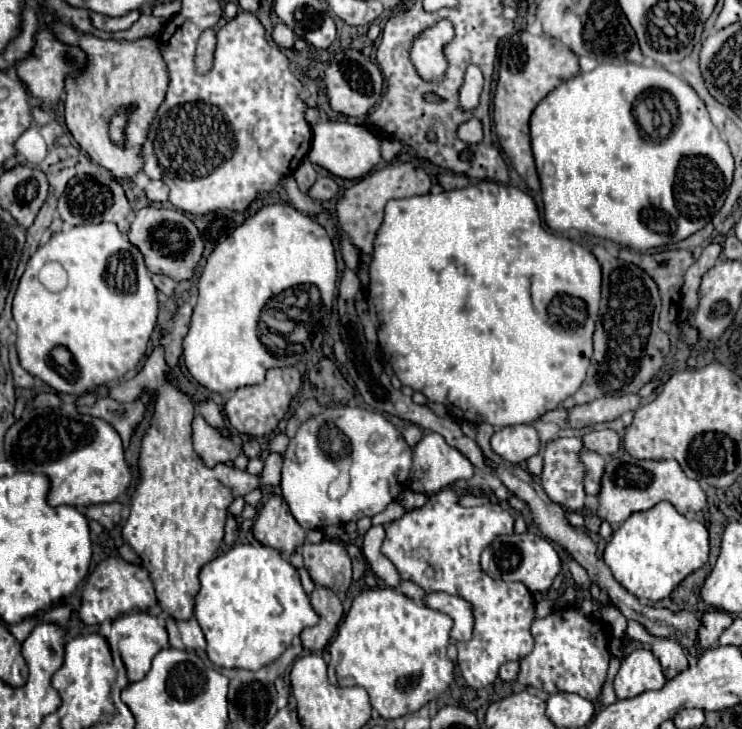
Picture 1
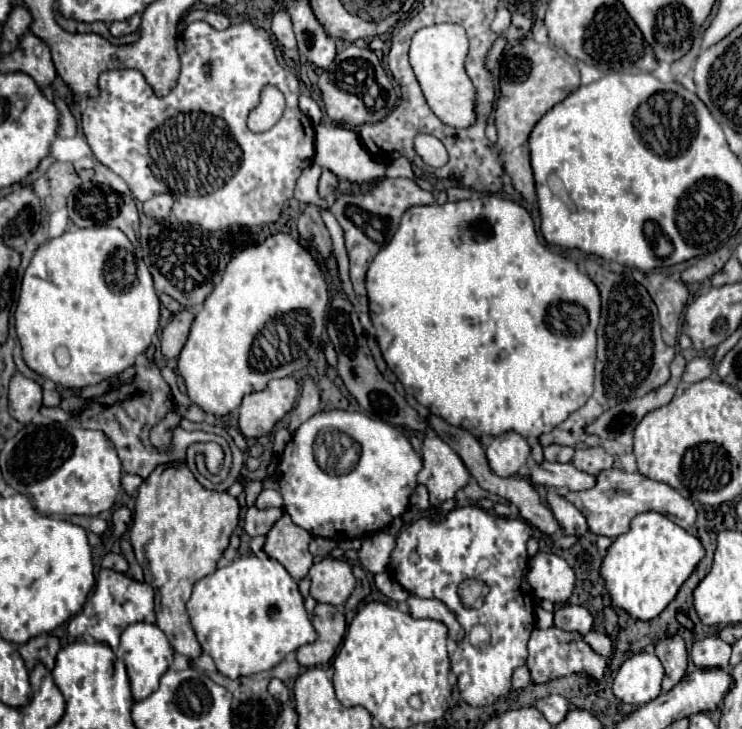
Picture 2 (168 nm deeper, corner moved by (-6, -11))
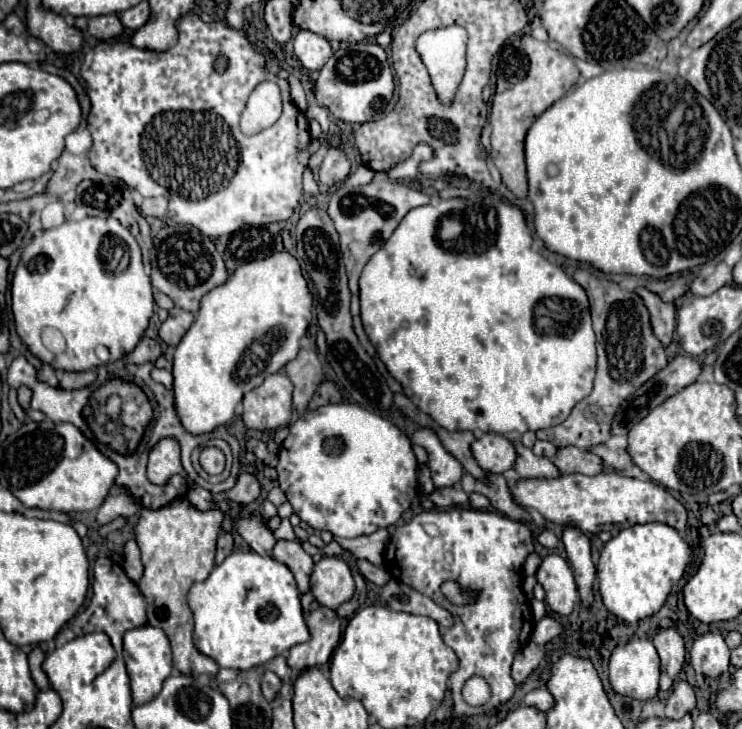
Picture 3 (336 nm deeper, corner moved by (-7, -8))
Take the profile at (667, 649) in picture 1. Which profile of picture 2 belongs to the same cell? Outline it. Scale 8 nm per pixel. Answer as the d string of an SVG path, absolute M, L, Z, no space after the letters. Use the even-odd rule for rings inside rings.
M671 637L671 639L663 639L657 643L655 647L655 655L659 657L661 665L665 667L665 679L663 679L663 693L671 691L681 677L687 673L687 651L685 651L685 643L681 637Z

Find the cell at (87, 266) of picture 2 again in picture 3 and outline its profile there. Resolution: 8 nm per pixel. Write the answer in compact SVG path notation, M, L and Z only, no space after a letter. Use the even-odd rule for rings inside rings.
M88 216L78 222L64 222L56 228L44 230L40 236L34 236L22 252L30 254L24 254L12 278L12 314L18 336L42 362L56 370L80 372L100 366L94 352L98 344L104 344L110 350L110 360L120 360L124 352L130 352L138 344L154 312L154 296L150 278L142 264L140 248L134 236L118 220ZM44 326L58 328L66 338L66 350L62 354L52 354L40 342L40 330Z

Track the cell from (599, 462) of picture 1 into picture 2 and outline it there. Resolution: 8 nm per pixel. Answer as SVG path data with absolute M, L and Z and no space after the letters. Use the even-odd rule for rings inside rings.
M543 461L541 465L533 463L531 465L531 481L535 485L547 485L555 489L569 489L569 491L587 491L595 485L597 475L585 473L577 469L573 463L547 463Z

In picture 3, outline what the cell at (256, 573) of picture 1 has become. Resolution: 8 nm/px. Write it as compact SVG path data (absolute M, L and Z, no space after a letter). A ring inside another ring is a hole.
M232 552L204 582L190 588L188 604L196 624L196 648L222 668L248 670L262 666L292 646L310 640L292 572L282 562L262 558L256 552Z

